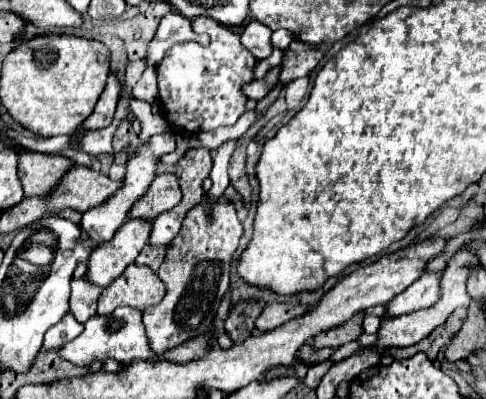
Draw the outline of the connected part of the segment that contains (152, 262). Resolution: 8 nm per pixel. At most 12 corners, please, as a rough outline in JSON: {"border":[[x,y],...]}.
{"border":[[147,244],[135,264],[157,270],[165,260],[165,246]]}

